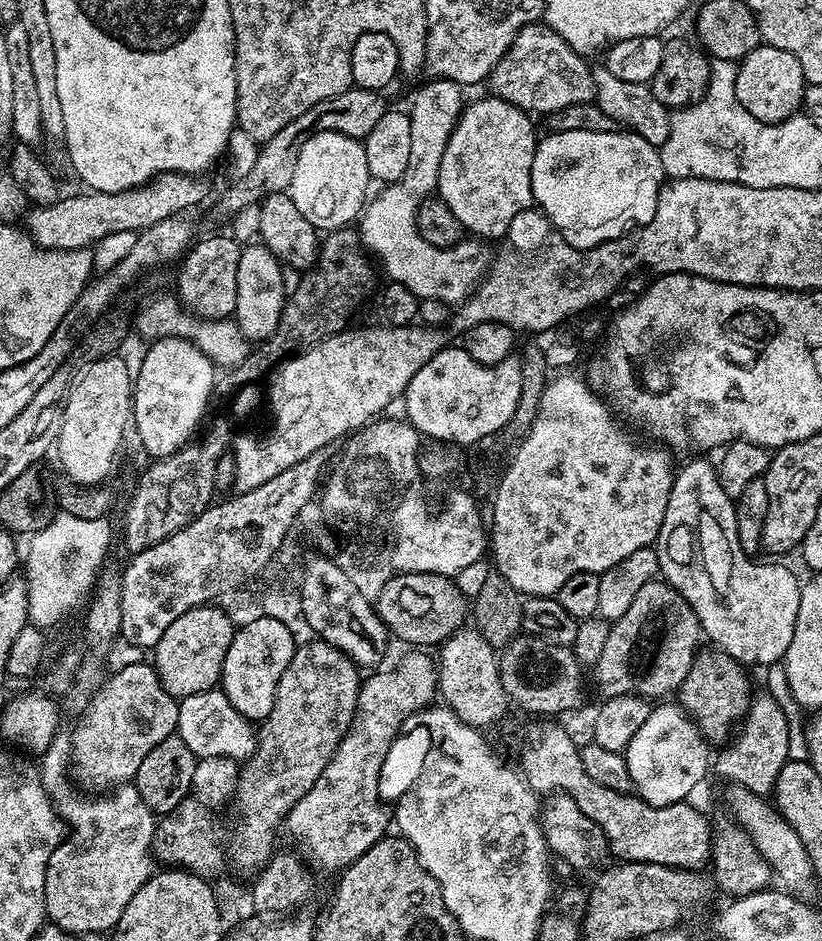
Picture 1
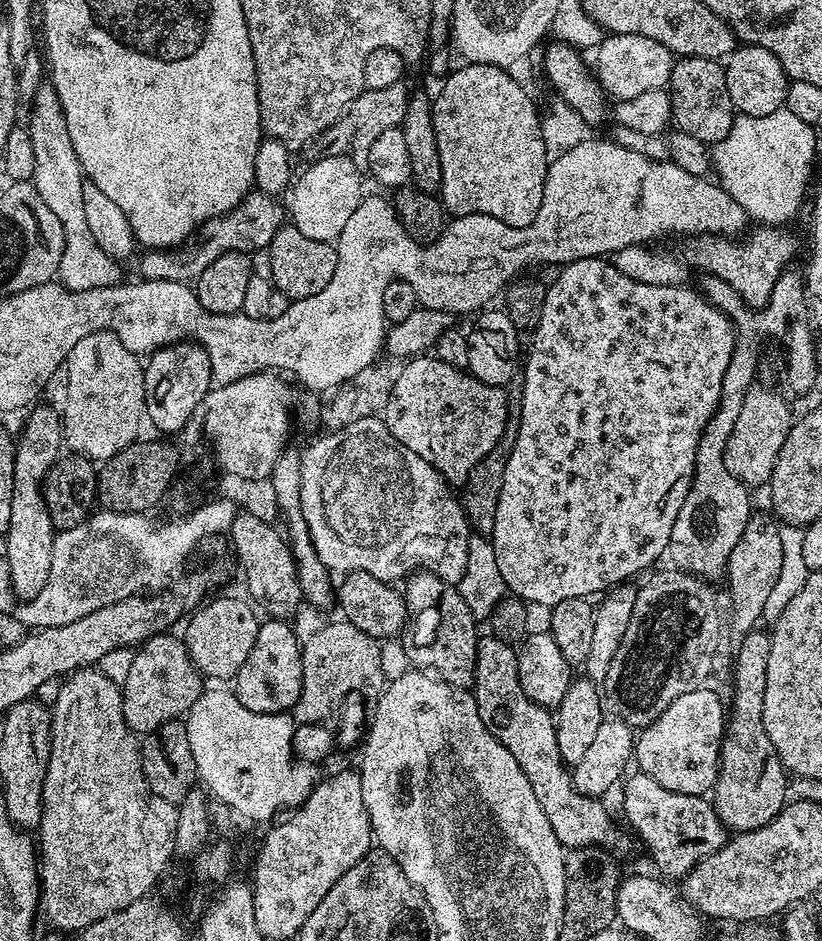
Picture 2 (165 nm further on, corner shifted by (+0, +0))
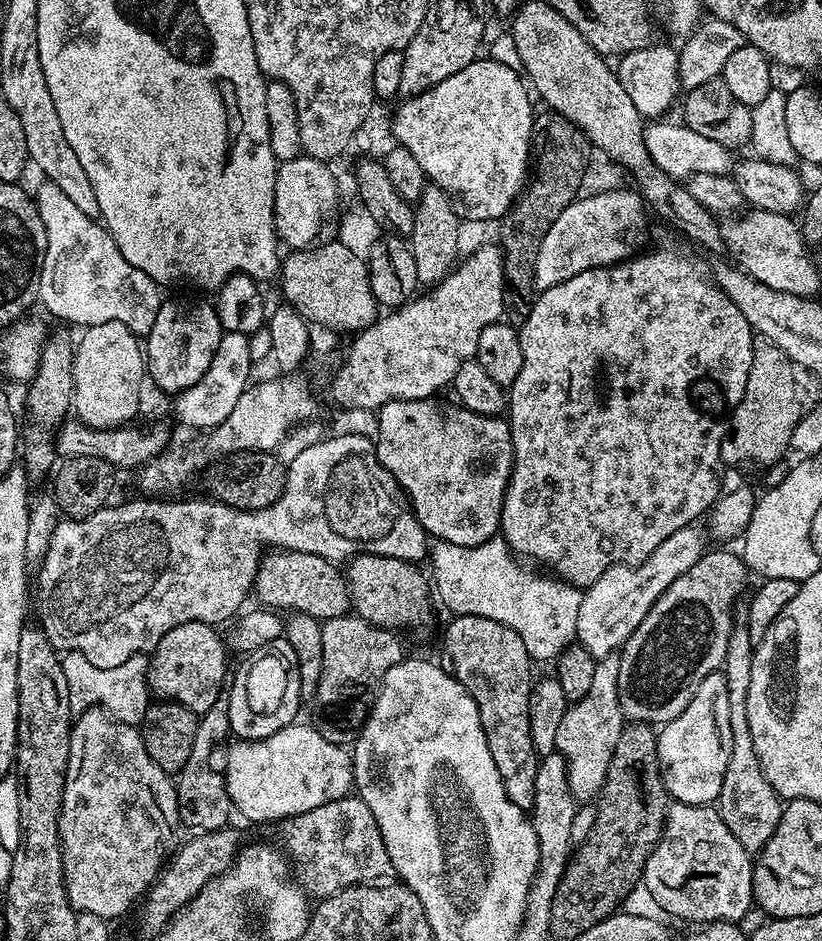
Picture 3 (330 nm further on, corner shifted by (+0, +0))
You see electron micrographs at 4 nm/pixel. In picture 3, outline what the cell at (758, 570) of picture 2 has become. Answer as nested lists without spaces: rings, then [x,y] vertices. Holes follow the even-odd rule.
[[[733,627],[722,669],[726,678],[726,699],[730,702],[730,762],[726,762],[726,778],[722,778],[720,796],[714,801],[722,822],[726,822],[730,834],[742,842],[749,854],[759,853],[766,842],[770,842],[782,811],[782,798],[774,786],[766,782],[766,774],[762,774],[758,753],[754,751],[754,738],[750,738],[750,722],[746,722],[746,694],[750,694],[753,651],[754,645],[747,627]]]

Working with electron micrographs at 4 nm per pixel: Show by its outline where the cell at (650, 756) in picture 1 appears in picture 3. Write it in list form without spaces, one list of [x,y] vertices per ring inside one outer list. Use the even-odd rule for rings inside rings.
[[[723,671],[706,674],[702,678],[702,686],[694,690],[694,698],[670,723],[659,729],[656,737],[658,742],[658,762],[660,773],[664,775],[664,785],[669,797],[678,804],[711,805],[722,790],[722,778],[726,778],[726,762],[730,762],[730,702],[726,699],[726,678]]]

